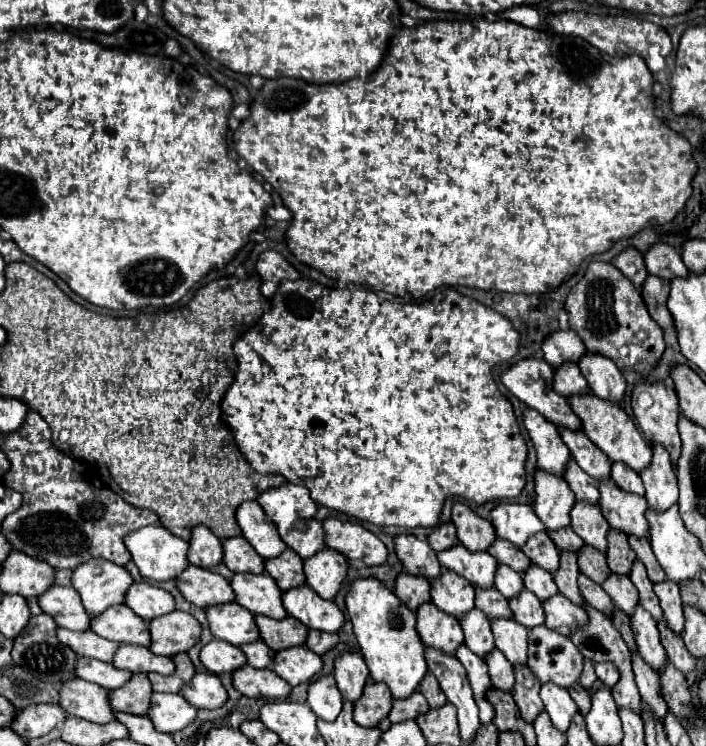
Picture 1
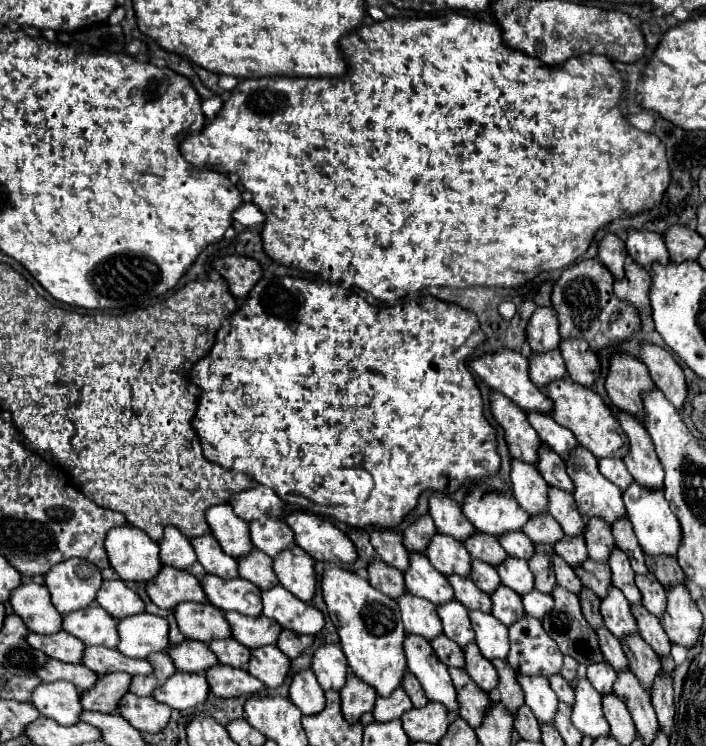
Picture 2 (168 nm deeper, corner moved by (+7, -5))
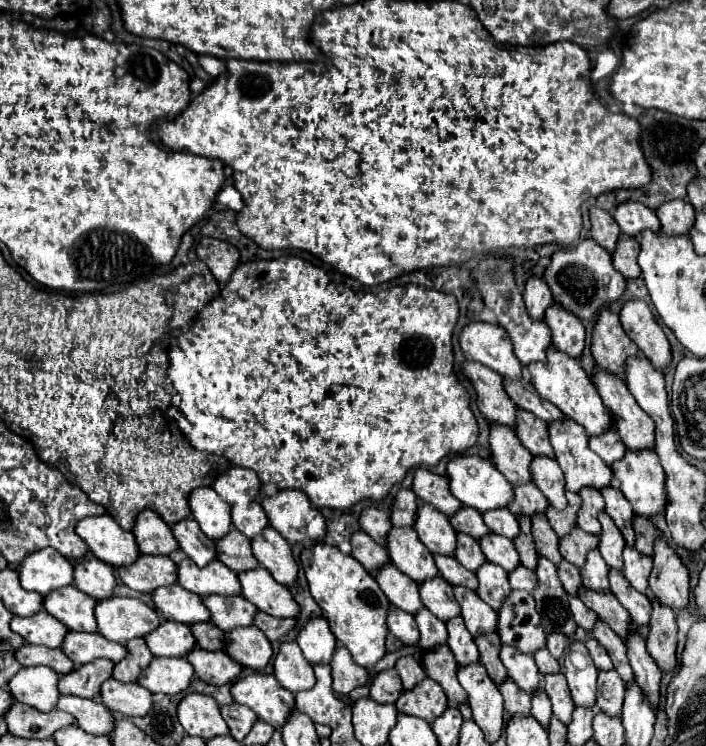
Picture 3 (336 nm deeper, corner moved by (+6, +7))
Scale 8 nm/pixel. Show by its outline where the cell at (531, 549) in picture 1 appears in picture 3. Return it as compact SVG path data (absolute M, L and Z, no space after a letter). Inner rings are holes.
M495 508L491 512L483 512L483 522L489 526L491 532L515 538L519 534L519 522L517 516L513 516L507 508Z

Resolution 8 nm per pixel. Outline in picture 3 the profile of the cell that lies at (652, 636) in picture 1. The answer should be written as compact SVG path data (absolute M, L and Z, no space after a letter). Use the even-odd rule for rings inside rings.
M589 550L585 564L579 568L581 572L581 582L585 588L591 590L609 590L609 580L607 580L607 570L609 566L605 564L605 560L601 558L599 550Z

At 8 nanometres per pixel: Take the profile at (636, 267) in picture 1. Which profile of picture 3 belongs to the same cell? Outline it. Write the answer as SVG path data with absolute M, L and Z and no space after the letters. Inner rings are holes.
M591 206L589 218L591 218L591 238L605 250L613 252L613 248L617 246L617 240L621 236L621 230L619 230L617 222L613 220L613 216L597 206Z

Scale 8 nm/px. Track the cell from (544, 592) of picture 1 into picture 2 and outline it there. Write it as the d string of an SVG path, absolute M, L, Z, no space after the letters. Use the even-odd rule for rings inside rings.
M508 558L504 564L500 564L498 574L502 578L502 584L512 588L518 594L526 594L534 590L534 574L528 568L526 560L516 560L516 558Z

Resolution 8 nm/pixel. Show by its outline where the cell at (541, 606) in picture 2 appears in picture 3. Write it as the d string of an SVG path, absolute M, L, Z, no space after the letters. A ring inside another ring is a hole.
M517 566L515 570L511 570L507 578L509 578L509 584L513 590L531 592L535 588L535 574L533 574L533 570L529 570L525 566Z

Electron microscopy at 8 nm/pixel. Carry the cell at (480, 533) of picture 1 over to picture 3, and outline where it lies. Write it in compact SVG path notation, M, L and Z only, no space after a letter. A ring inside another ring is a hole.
M417 468L413 478L413 492L417 498L433 504L445 516L451 516L461 508L461 502L449 492L449 480L427 468Z

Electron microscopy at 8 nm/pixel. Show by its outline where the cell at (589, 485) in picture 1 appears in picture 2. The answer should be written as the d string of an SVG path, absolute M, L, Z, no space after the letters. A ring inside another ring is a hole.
M544 444L540 448L538 470L550 486L566 490L566 492L574 492L574 484L566 472L566 462L560 460L560 456L556 456L556 452L552 452L552 448L548 448Z

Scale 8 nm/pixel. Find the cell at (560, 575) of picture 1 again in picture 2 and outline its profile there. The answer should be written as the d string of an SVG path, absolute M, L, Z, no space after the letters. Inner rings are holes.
M540 544L540 546L536 546L536 556L528 562L530 570L534 574L534 580L536 580L536 590L540 590L544 594L552 594L556 588L556 574L554 574L552 562L550 562L554 556L556 556L556 552L552 546Z

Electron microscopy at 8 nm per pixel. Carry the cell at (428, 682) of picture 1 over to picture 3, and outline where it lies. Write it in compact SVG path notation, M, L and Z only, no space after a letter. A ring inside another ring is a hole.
M401 656L395 664L399 676L401 676L401 682L403 682L403 688L413 688L419 680L425 678L425 672L419 664L419 660L415 656Z

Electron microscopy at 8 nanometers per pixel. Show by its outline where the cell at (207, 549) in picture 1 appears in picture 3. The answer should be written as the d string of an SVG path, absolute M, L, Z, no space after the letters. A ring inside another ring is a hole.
M143 510L135 518L133 536L141 554L169 554L177 550L177 542L169 526L151 510Z

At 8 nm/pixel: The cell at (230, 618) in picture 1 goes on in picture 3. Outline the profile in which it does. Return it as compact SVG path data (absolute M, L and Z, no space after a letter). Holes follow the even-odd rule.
M177 584L155 588L151 596L153 596L155 612L165 620L175 620L183 624L209 622L209 610L203 606L201 596Z

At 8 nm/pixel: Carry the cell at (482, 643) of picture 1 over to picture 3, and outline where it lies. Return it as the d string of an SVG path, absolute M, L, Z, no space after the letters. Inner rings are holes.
M441 576L421 582L419 596L421 596L423 606L431 610L439 620L449 620L459 614L457 602L453 600L453 586Z

